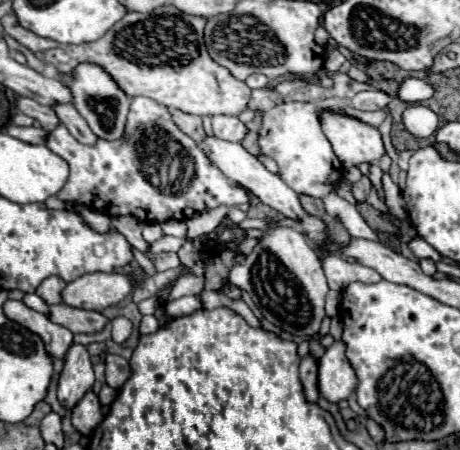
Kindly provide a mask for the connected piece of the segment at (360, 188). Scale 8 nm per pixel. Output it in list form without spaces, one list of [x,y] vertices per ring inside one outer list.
[[[362,176],[360,182],[352,184],[352,194],[354,194],[354,198],[356,198],[358,202],[364,202],[366,196],[368,196],[368,192],[370,192],[370,180],[368,180],[366,176]]]

